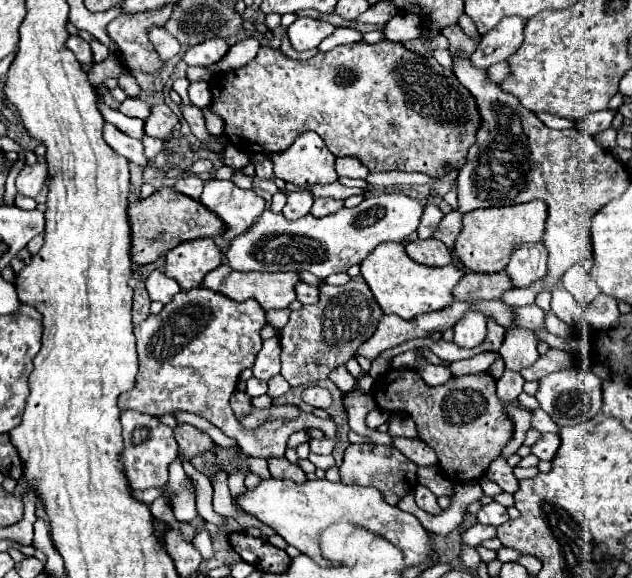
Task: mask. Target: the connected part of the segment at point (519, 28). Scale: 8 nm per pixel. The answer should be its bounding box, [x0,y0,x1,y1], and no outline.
[471,17,525,69]

